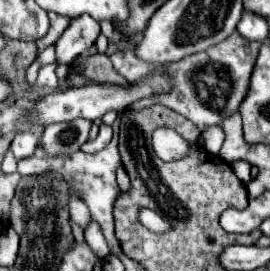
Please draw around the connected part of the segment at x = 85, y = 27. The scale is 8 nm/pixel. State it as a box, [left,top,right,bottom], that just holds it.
[54,16,100,64]

